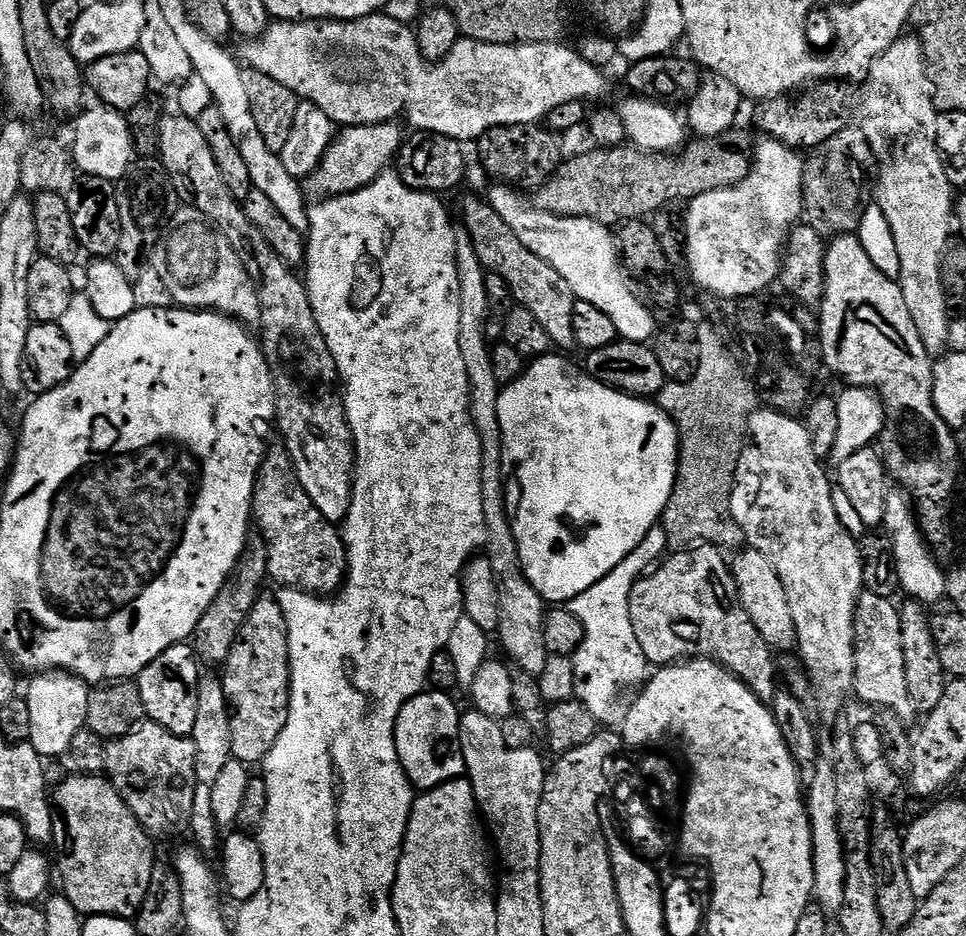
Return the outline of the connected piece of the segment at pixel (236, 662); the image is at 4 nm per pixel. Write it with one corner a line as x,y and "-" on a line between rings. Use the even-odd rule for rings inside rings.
261,594
258,602
254,602
254,610
250,610
240,631
240,637
236,639
236,644
230,650
226,661
227,668
228,673
223,673
222,679
230,714
232,759
241,760
249,766
263,765
266,754
270,754
270,750
274,750
274,742
278,742
278,734
282,734
282,730
286,726
286,718
290,710
292,672
288,668
286,614
282,614
282,606
276,601
275,595

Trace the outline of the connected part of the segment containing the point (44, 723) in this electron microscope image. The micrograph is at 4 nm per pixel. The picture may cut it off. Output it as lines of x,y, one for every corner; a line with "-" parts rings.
49,670
33,675
26,699
30,706
30,743
41,758
58,758
70,746
74,734
85,727
86,702
90,691
83,680
66,672

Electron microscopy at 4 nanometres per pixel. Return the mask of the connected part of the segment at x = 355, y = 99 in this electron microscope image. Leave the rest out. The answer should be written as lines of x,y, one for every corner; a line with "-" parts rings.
386,14
363,16
360,20
276,20
269,23
268,28
261,36
245,39
241,44
244,45
241,46
240,53
238,52
239,59
251,71
266,74
270,78
274,78
274,82
282,82
282,86
286,86
301,101
318,106
318,110
322,110
322,114
326,114
332,119
333,125
343,126
344,128
357,128
367,124
386,124
400,118
396,116
400,116
404,112
405,118
413,124
411,127
415,131
437,132
461,142
469,142
468,140
476,142
479,141
482,134
486,134
486,130
498,126
510,126
511,124
535,124
543,121
555,107
563,103
571,100
592,102
592,100
598,99
608,88
607,78
600,73
603,71
597,65
582,59
575,47
567,48
564,42
553,42
551,44
483,44
477,40
461,38
454,48
446,54
444,60
430,66
426,58
419,52
415,31
407,24
394,22
394,18
390,18

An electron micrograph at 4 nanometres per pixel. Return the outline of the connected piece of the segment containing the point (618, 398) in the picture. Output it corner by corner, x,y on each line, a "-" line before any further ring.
549,354
535,357
525,367
524,373
512,384
503,385
498,398
498,422
502,430
502,466
504,467
504,482
509,493
520,492
520,497
514,500
514,507
511,509
512,529
514,538
518,542
518,554
520,555
520,565
534,590
552,606
564,606
568,601
578,598
594,582
606,578
651,528
657,527
661,523
666,502
670,502
670,494
674,490
676,481
676,463
680,461
680,435
676,429
675,422
665,414
659,403
648,398
637,398
627,396
625,392
620,392
616,388
608,388
602,382
589,376
583,367
571,364
568,360
556,356
560,354

